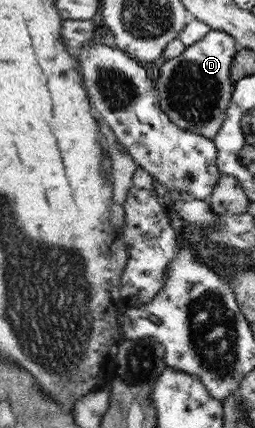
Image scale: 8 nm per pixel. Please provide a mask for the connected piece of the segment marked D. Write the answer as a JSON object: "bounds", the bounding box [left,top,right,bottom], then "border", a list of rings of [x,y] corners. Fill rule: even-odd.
{"bounds":[156,29,238,139],"border":[[[211,29],[199,42],[187,47],[177,58],[166,60],[159,68],[156,80],[159,106],[179,128],[215,139],[224,126],[232,91],[235,90],[232,64],[238,51],[235,37]]]}

